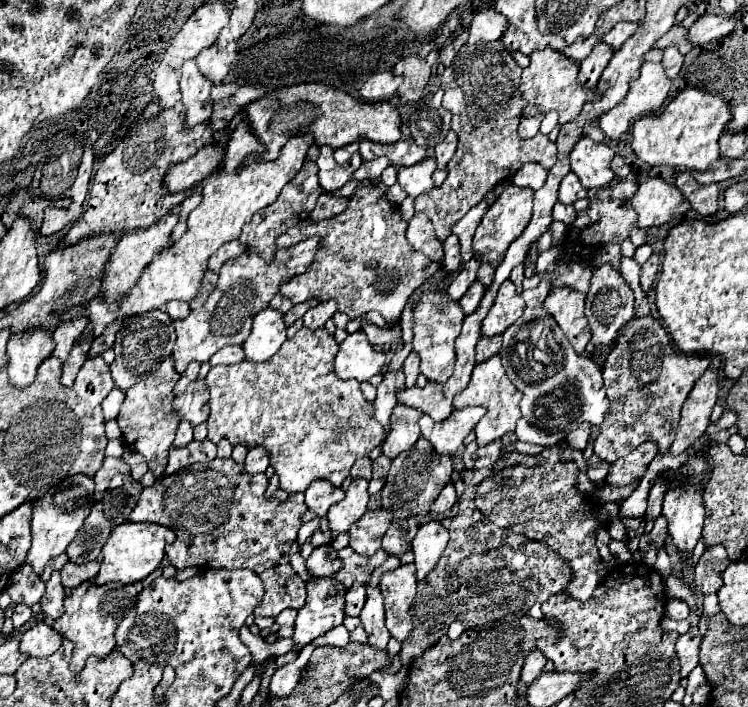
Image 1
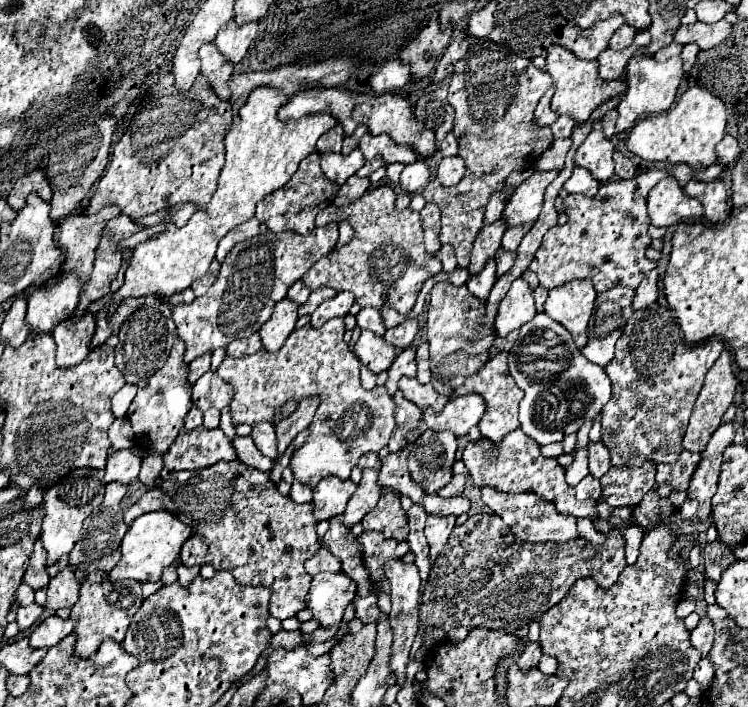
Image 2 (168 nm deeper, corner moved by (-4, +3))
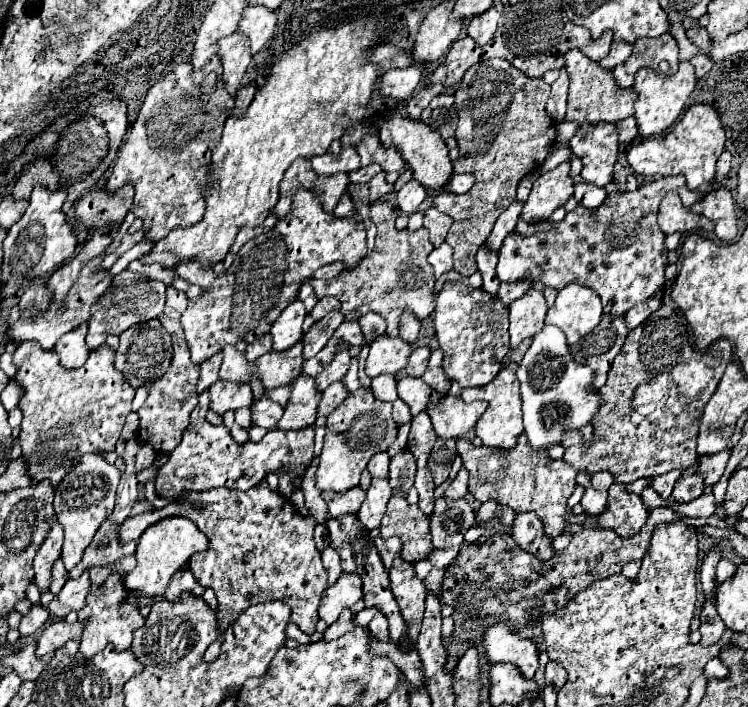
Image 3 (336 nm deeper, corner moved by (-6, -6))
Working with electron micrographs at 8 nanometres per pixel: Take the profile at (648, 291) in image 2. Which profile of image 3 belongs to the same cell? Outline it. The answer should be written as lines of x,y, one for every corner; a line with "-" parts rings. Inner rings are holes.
651,297
649,301
643,301
641,305
635,305
633,309
629,309
629,313
625,313
625,325
627,325
627,329
639,327
659,307
661,307
661,299
659,297

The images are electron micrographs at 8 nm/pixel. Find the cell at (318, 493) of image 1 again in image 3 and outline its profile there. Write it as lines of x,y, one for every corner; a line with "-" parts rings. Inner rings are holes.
353,487
345,493
329,493
323,491
323,499
329,505
329,515
331,517
341,517
345,513
357,513
363,499
365,499
365,491
361,487

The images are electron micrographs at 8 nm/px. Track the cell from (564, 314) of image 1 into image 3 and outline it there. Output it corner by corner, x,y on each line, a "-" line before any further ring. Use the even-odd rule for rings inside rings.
569,283
567,287
563,287
557,295
557,301
555,305
547,311
547,319
545,323
547,325
557,325
565,337
567,337
567,343
573,347
579,343
581,337
585,337
587,333
591,333
597,323
601,321
601,315
603,315
603,309
601,309
601,299
597,297
597,293
593,293
589,287
585,285
579,285
579,283

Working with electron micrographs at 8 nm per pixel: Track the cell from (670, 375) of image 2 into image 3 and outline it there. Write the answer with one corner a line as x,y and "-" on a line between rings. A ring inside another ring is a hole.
663,305
649,317
649,321
643,321
637,329
629,331
621,353
611,365
607,383
599,389
603,403
591,421
593,439
565,449
563,461
569,463
575,471
585,471
587,475
597,471
611,471
617,483
631,483
643,477
655,477
673,469
691,467
699,459
695,447
703,409
715,393
723,371
731,361
731,355
731,343
727,341
715,341
705,351
693,349
693,345
687,341
681,313
671,305
-
643,383
653,383
653,401
633,401
635,389

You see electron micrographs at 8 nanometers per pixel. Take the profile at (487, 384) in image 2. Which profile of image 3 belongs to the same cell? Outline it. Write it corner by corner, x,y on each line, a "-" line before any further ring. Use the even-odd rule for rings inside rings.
517,363
507,365
505,369
501,369
501,373
497,373
497,377
485,385
485,387
471,387
471,389
463,389
461,399
463,401
487,401
489,407
487,411
479,417
477,425
475,425
475,433
477,437
483,441
483,445
487,447
501,447
501,449
511,449
517,445
517,437
523,433
523,421
521,421
521,397
519,397
519,381
515,377
517,371

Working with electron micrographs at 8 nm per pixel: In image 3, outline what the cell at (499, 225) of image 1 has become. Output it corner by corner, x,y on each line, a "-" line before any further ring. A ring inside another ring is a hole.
565,161
553,171
543,173
533,183
531,195
521,213
525,221
531,221
535,217
549,219
557,207
567,203
567,199
573,195
573,179
569,177
569,169
571,169
571,163

